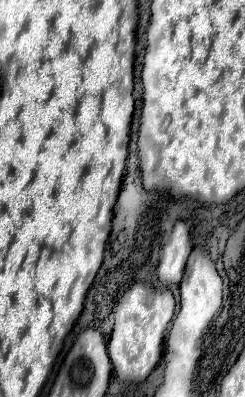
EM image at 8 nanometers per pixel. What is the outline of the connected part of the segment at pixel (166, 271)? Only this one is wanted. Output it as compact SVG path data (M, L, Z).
M179 220L171 232L171 238L163 246L161 260L157 266L157 278L161 284L179 284L183 278L185 262L193 250L193 242L189 236L189 228L183 220Z

